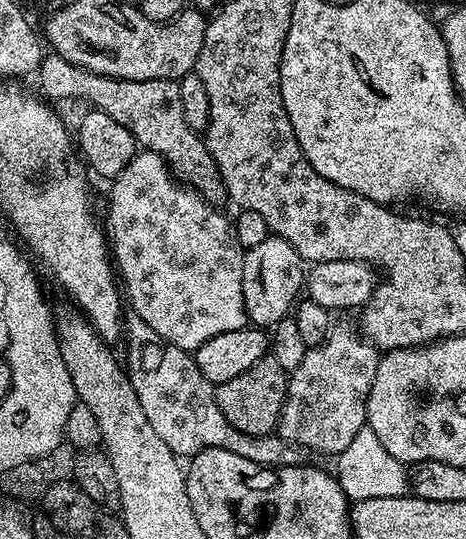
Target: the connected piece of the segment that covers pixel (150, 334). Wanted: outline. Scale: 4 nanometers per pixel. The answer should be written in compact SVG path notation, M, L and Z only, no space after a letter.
M137 315L126 317L126 340L125 371L137 394L137 402L141 402L145 418L149 418L149 426L153 426L161 442L165 442L165 446L169 446L176 456L190 458L206 448L224 448L266 468L293 467L304 463L304 449L289 443L281 435L250 436L229 426L225 414L221 414L221 406L217 406L216 385L211 384L201 370L197 370L194 355L165 342L156 332L149 330L149 326L145 326Z

